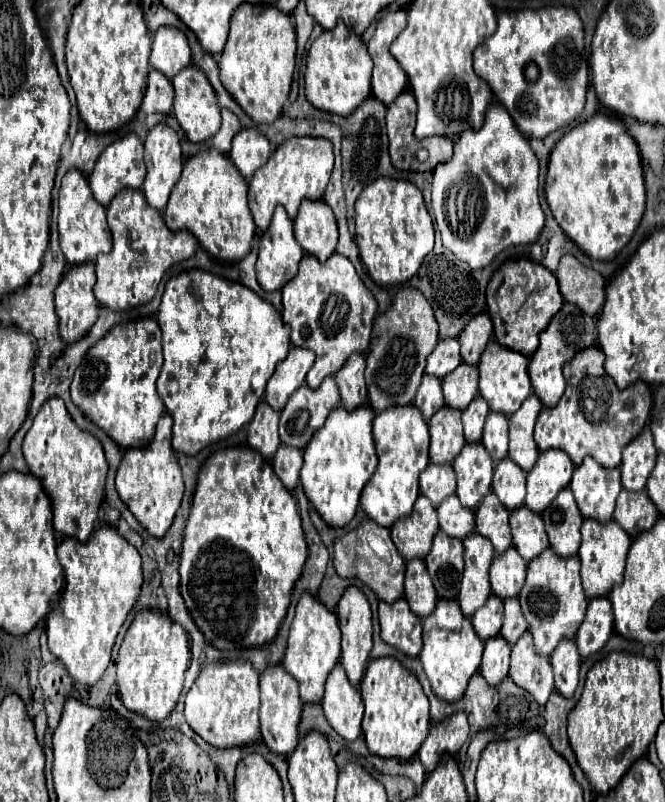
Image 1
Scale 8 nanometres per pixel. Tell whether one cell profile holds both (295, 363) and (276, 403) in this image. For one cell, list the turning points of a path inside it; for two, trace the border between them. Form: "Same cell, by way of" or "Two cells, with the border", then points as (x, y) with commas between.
Same cell, by way of (278, 404)

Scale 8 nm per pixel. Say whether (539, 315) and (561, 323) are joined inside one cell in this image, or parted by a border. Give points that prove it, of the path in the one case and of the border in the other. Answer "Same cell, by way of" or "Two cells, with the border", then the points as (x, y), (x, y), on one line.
Two cells, with the border (529, 359), (539, 346), (539, 335), (549, 326), (551, 319), (561, 310), (564, 302)

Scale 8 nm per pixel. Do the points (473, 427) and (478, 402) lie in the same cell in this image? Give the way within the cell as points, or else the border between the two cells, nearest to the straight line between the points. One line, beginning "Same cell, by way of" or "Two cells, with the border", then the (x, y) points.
Same cell, by way of (471, 410)

